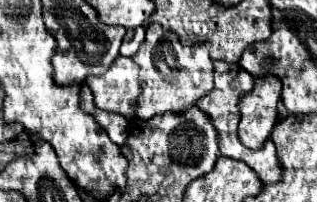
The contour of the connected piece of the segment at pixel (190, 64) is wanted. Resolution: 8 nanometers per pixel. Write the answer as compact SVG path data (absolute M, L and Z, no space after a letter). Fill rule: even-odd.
M150 23L146 29L146 39L140 45L134 61L140 65L140 85L142 93L138 97L136 115L140 119L150 119L166 111L184 111L192 107L202 95L206 95L212 83L212 59L206 45L182 45L174 31L164 29L160 23Z

